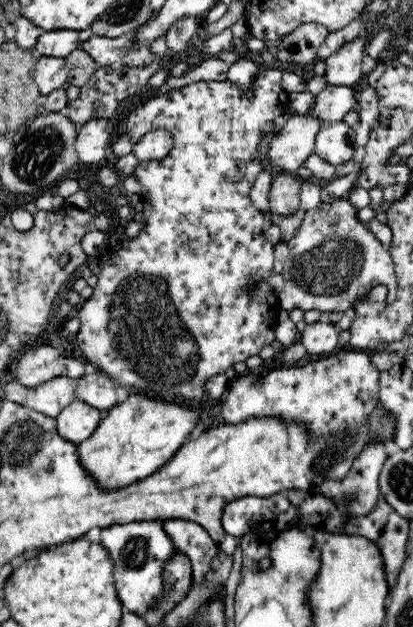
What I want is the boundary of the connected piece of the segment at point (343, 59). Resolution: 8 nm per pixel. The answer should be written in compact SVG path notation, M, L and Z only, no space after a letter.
M357 36L351 42L345 42L341 48L328 56L325 59L327 67L324 72L328 84L356 86L363 74L361 60L365 52L365 41Z

